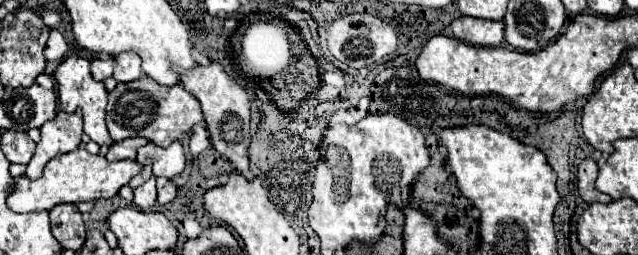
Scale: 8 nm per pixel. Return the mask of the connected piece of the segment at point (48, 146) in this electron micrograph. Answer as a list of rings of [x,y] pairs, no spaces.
[[[59,111],[55,115],[55,119],[47,121],[41,127],[41,139],[37,143],[35,155],[27,165],[27,177],[29,179],[37,179],[43,173],[43,167],[47,165],[49,159],[75,151],[81,143],[81,135],[83,135],[83,121],[81,121],[81,113],[63,113]]]

